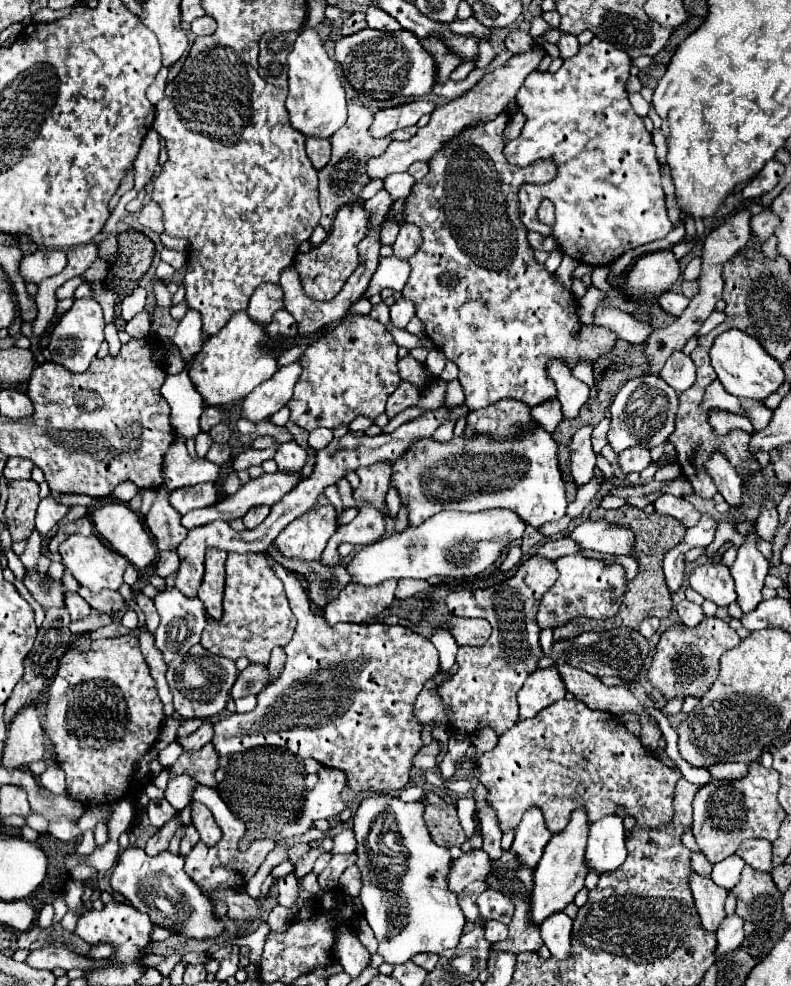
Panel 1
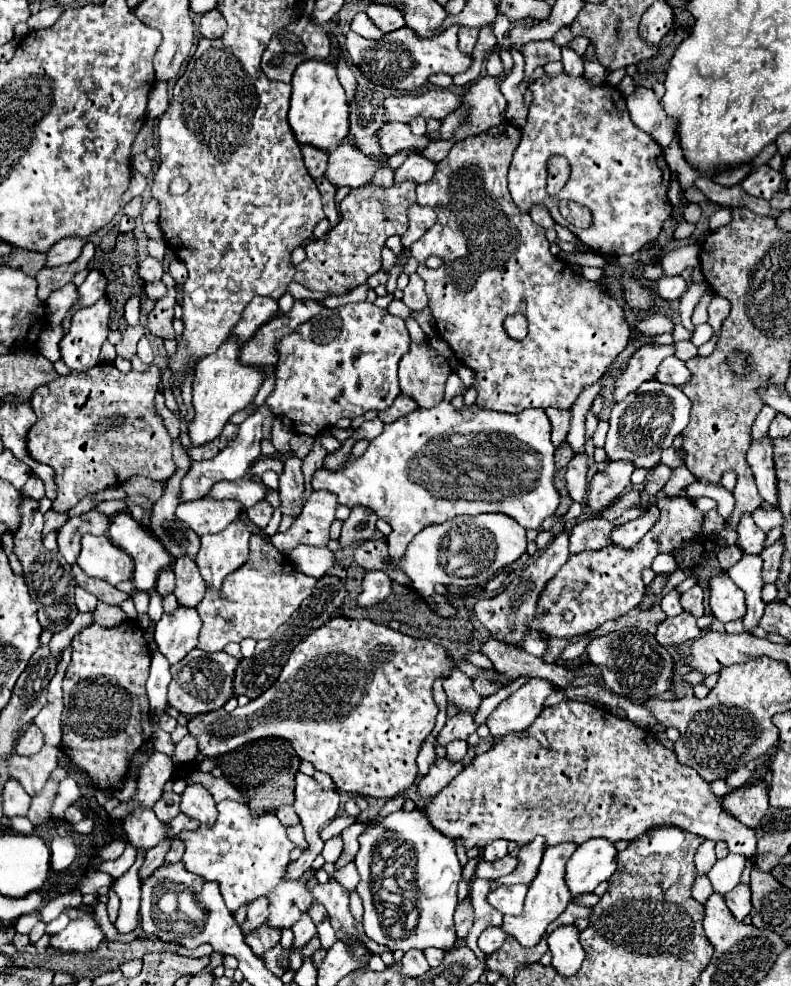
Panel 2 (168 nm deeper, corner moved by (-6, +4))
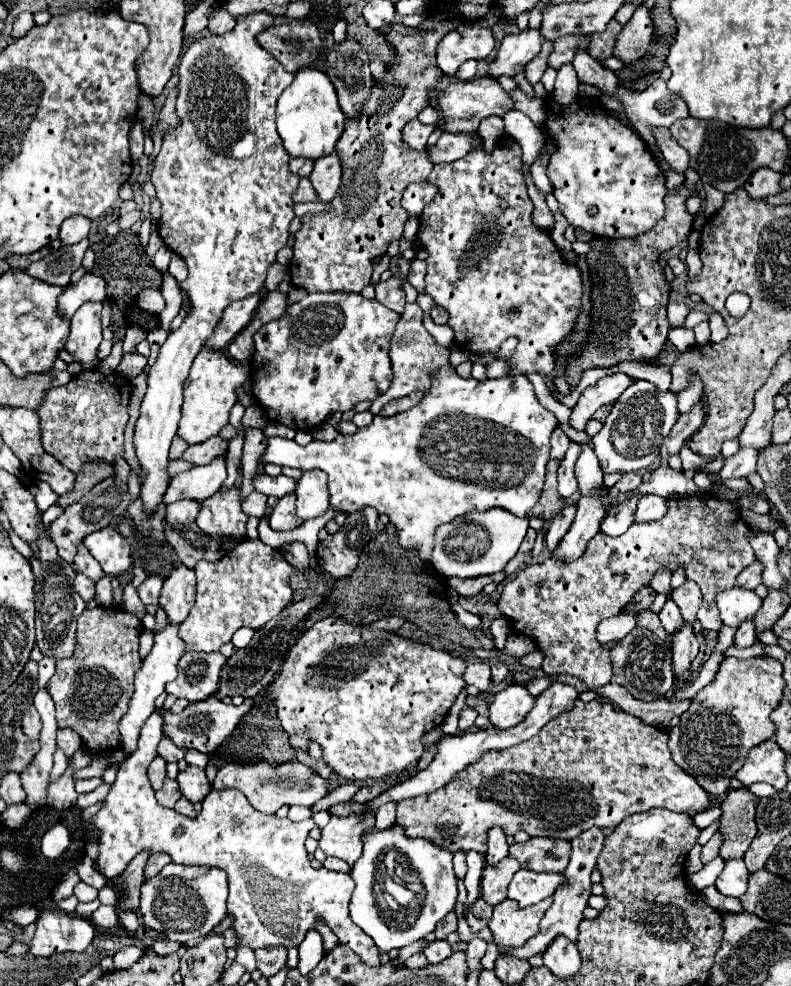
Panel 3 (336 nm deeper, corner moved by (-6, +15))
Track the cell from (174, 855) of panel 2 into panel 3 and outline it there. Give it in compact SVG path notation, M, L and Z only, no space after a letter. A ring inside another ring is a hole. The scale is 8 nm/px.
M156 854L156 856L150 856L148 862L146 862L146 868L144 868L144 880L150 880L154 876L158 876L158 872L168 864L168 854Z

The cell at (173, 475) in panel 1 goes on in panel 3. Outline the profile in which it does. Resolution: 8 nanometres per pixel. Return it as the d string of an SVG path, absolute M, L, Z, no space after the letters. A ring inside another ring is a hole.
M216 458L212 460L212 464L206 466L194 466L192 470L180 472L170 480L170 486L164 494L164 502L172 504L184 498L202 502L214 492L218 492L224 480L226 480L226 458Z

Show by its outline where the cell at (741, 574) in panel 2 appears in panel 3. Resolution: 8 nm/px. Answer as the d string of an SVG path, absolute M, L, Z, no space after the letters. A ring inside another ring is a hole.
M752 620L748 624L742 624L738 630L736 630L736 636L734 636L734 646L736 648L748 648L756 642L756 634L754 634L754 624Z

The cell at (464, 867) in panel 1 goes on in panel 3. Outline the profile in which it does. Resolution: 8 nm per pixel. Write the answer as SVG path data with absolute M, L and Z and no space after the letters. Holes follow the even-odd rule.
M530 838L524 844L510 846L510 858L536 872L564 872L570 854L570 842L560 838Z

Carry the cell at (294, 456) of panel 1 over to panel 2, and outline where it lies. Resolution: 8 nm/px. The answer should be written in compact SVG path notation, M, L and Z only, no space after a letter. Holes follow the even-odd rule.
M296 455L286 457L284 471L280 473L280 501L282 501L282 521L278 531L284 531L292 525L292 521L298 517L298 505L300 495L304 491L304 475L302 475L302 459Z

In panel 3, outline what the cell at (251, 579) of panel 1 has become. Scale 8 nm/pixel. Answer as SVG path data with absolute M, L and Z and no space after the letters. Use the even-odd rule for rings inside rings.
M260 538L244 540L244 544L236 546L216 564L198 562L194 572L196 602L188 618L178 628L178 636L184 640L186 652L216 652L222 644L230 642L238 628L262 628L292 600L292 590L288 588L292 568L284 564L280 550L266 546Z

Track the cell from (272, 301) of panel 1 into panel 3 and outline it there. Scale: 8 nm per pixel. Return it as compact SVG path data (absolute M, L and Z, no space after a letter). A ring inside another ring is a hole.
M256 294L256 296L248 296L228 306L222 312L220 322L216 324L214 334L206 340L204 348L222 350L224 346L228 346L228 342L248 324L248 320L252 320L252 312L258 308L258 304L260 304L260 296Z

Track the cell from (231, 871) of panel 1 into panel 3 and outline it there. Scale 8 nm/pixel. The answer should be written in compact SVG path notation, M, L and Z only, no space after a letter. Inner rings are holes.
M156 712L142 728L138 750L120 764L116 782L92 818L100 832L98 870L112 880L142 850L150 850L150 854L164 852L176 864L222 868L228 874L230 888L226 914L232 918L230 928L236 932L238 948L298 948L306 932L316 930L316 922L322 920L338 936L338 942L350 946L364 964L380 966L378 948L348 916L348 900L354 888L350 874L310 866L304 840L314 828L314 820L290 822L288 818L268 816L254 810L242 792L214 788L204 798L202 812L196 818L162 808L146 776L160 738L162 718Z

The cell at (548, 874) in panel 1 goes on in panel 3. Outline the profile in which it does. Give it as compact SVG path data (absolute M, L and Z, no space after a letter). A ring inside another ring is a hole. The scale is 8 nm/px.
M552 898L542 900L540 904L528 906L524 910L516 908L512 900L504 900L502 904L494 906L488 928L494 936L494 944L498 952L506 954L510 948L522 946L528 938L532 938L538 932L538 924L550 902Z

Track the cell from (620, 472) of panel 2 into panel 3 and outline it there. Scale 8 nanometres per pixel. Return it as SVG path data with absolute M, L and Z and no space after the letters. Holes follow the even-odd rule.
M584 496L584 500L578 500L576 518L570 530L564 534L564 538L556 546L556 550L552 552L552 558L564 564L578 560L584 554L588 540L594 534L598 534L598 524L604 514L606 512L604 508L600 508L600 500L596 500L596 496Z

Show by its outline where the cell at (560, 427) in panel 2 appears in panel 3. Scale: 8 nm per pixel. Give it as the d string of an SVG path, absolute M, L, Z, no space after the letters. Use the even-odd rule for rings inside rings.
M556 428L556 430L552 432L550 442L552 442L552 452L550 452L550 456L552 456L552 460L558 460L558 462L560 462L560 460L564 458L564 454L566 454L568 446L570 446L570 438L568 438L560 428Z

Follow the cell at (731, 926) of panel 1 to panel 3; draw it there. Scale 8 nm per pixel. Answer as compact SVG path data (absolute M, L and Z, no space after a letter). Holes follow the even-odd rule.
M726 860L724 870L716 880L716 888L724 896L734 896L740 898L746 892L746 882L748 882L748 870L744 860Z

